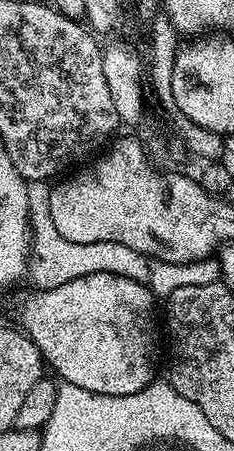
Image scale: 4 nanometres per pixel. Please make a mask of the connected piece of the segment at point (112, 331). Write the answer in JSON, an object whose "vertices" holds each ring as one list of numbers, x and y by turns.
{"vertices":[[88,274,84,278,72,278,72,282,64,282,64,286,55,288,43,288,31,291,31,296,26,296,22,300,22,305,18,308,18,320,21,331,29,336,30,341,40,350,43,361,50,364,58,371,59,381,80,386,80,390,92,390,92,394,108,394,109,396,123,396,124,394,136,394,144,390,155,379,154,376,154,303,156,297,143,281,124,278,120,274]]}

